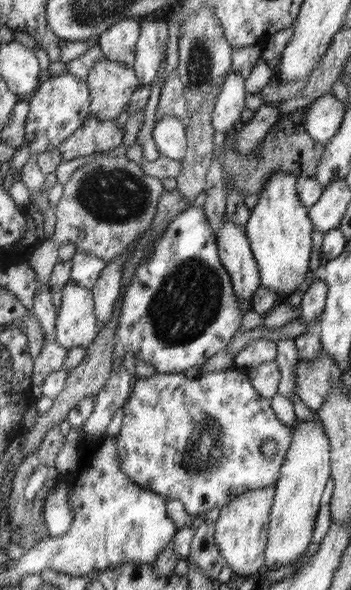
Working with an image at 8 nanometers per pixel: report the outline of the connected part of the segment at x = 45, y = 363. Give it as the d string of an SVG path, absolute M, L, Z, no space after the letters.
M46 340L46 346L43 346L40 354L34 364L34 374L32 374L33 396L38 398L41 392L43 380L50 373L63 369L64 361L68 352L67 348L60 346L55 340Z

